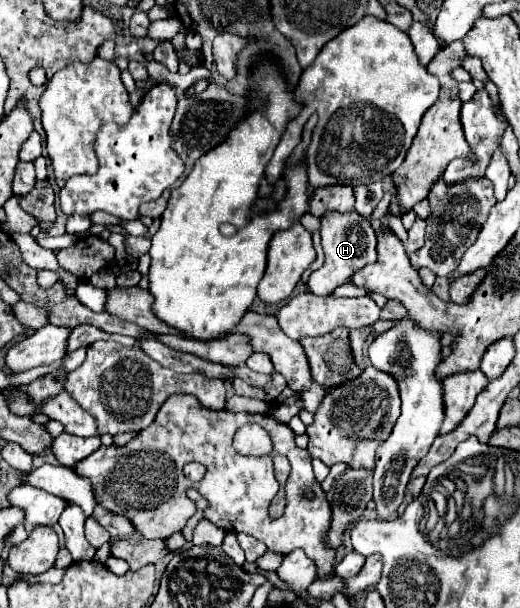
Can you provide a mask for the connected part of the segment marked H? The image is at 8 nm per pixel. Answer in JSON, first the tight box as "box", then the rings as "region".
{"box":[309,212,377,296],"region":[[[325,212],[321,216],[321,244],[325,252],[325,264],[309,276],[309,290],[317,296],[329,296],[337,286],[345,284],[353,272],[363,268],[369,262],[377,260],[377,236],[367,218],[363,218],[359,212]]]}

